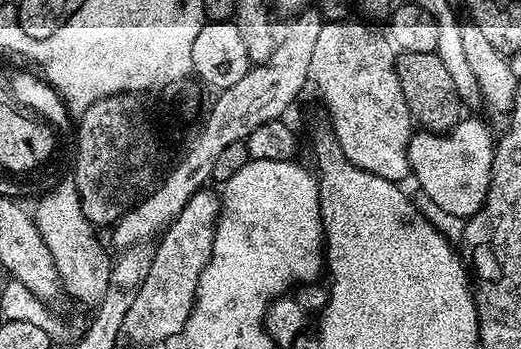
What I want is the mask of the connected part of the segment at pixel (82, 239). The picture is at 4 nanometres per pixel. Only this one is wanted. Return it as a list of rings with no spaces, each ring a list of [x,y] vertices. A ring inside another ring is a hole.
[[[65,176],[49,193],[42,197],[37,209],[34,210],[34,221],[40,235],[43,237],[47,249],[51,252],[51,259],[58,273],[58,284],[81,304],[96,309],[103,303],[103,298],[107,295],[110,283],[111,261],[107,259],[104,249],[99,245],[95,233],[95,227],[87,220],[83,214],[83,207],[79,201],[79,193],[76,181],[72,176]]]

